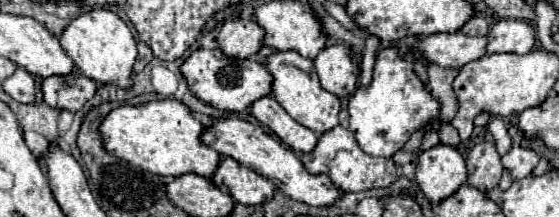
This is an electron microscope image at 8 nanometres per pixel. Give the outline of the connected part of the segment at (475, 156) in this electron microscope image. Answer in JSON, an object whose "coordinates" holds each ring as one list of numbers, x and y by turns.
{"coordinates":[[494,141,476,143,472,147,472,151,468,153,466,165,468,165,468,171,470,171,468,185,472,185,480,191,488,191,488,189,496,187,498,181,500,181,502,169,504,169]]}

